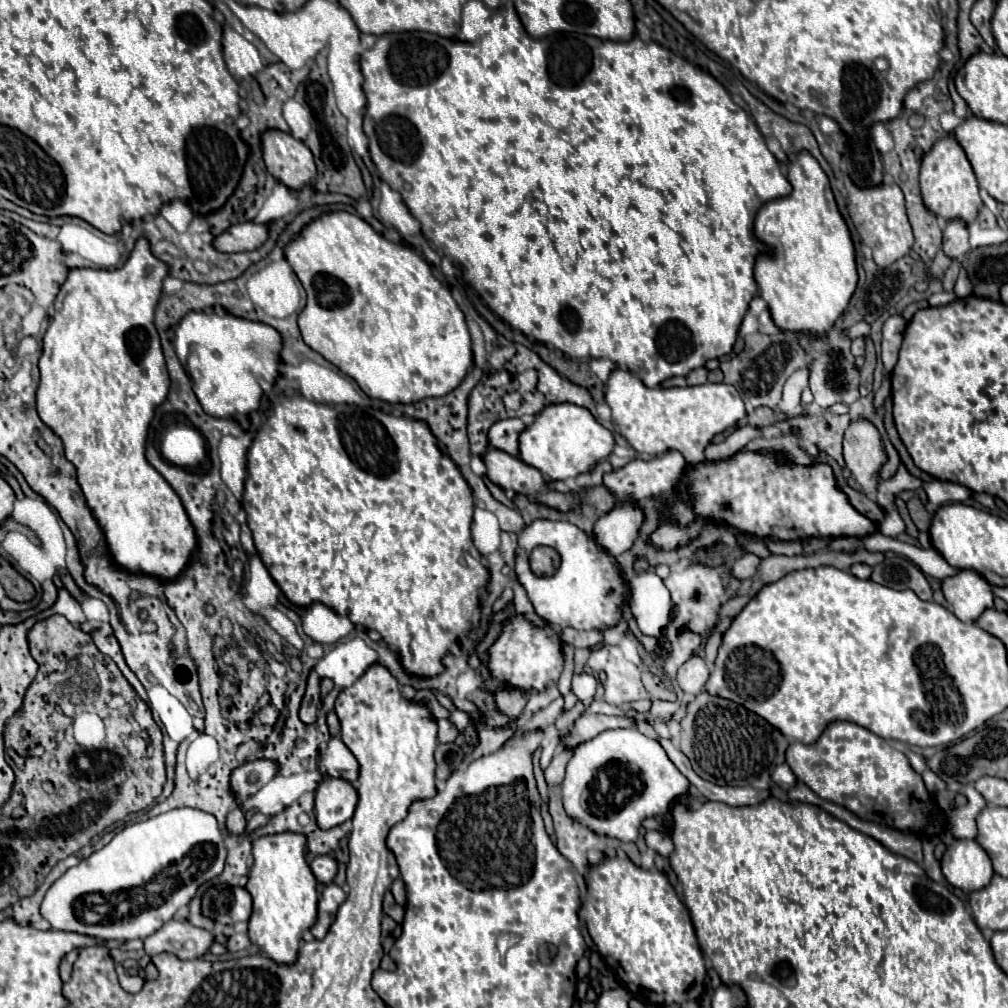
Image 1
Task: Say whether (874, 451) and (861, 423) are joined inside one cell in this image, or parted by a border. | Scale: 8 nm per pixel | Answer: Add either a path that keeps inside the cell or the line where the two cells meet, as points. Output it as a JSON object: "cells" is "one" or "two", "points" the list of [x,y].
{"cells":"one","points":[[870,437]]}

